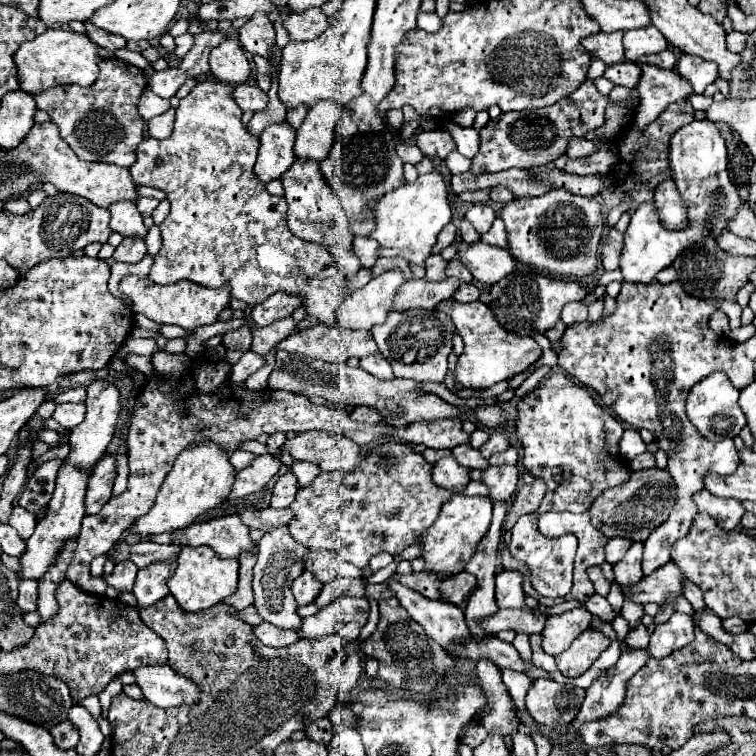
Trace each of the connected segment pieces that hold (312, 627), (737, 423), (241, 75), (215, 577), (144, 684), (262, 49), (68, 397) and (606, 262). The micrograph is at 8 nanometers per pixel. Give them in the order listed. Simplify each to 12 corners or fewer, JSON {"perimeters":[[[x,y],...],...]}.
{"perimeters":[[[338,597],[304,619],[302,637],[356,641],[368,599]],[[726,373],[690,389],[688,419],[710,441],[738,437],[746,415]],[[234,39],[210,53],[212,75],[242,85],[250,61]],[[182,547],[168,589],[184,611],[234,593],[238,559]],[[168,665],[134,671],[146,699],[162,709],[194,705],[198,687]],[[264,13],[240,27],[250,55],[272,57],[276,31]],[[84,387],[66,389],[52,397],[54,403],[66,401],[84,401]],[[608,231],[600,259],[606,271],[618,269],[622,233]]]}

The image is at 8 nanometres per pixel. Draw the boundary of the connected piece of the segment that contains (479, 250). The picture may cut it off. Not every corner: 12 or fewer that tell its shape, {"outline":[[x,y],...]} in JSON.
{"outline":[[458,239],[456,259],[486,287],[516,271],[506,249]]}

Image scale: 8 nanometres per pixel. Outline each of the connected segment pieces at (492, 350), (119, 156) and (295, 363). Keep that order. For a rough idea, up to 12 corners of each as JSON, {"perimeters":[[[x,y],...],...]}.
{"perimeters":[[[440,301],[464,351],[462,387],[492,387],[542,355],[480,301]],[[102,59],[90,87],[34,97],[82,161],[129,168],[142,69]],[[278,351],[270,389],[370,405],[402,429],[468,413],[410,379]]]}

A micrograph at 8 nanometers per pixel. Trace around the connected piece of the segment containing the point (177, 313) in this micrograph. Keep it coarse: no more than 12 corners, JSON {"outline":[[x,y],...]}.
{"outline":[[128,275],[122,293],[154,323],[196,329],[230,305],[230,289]]}

